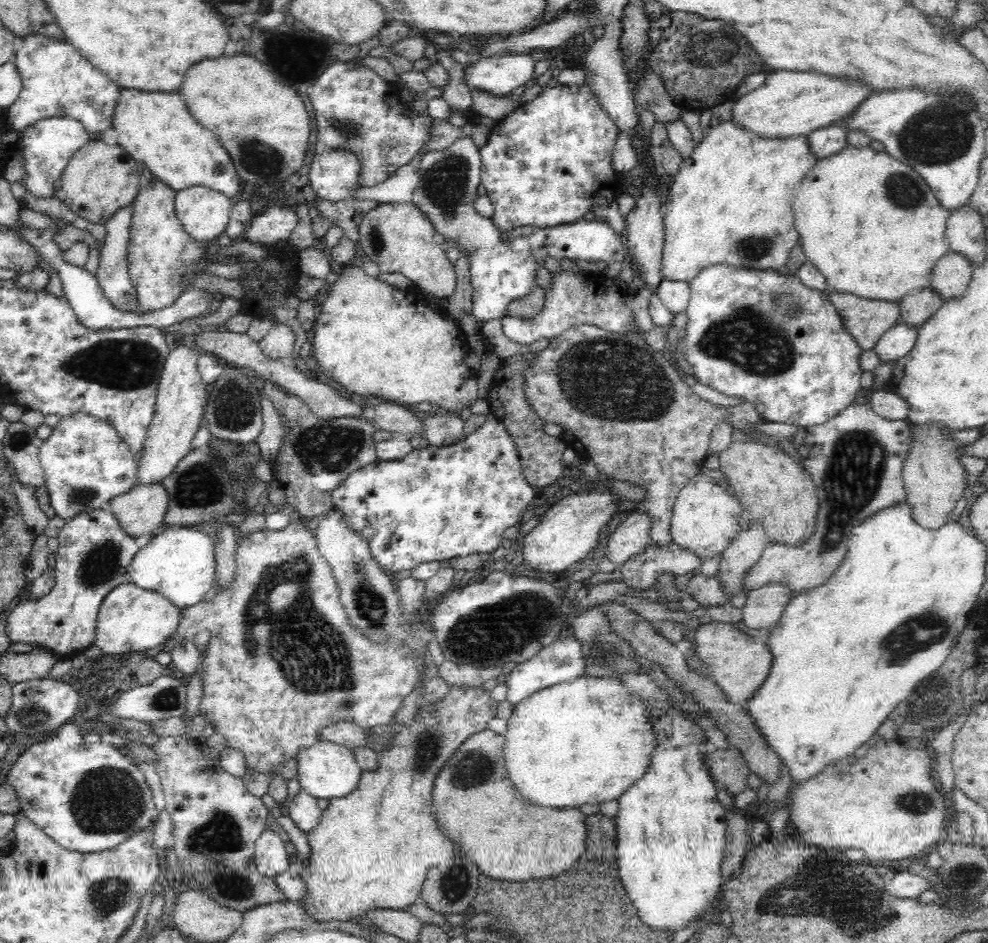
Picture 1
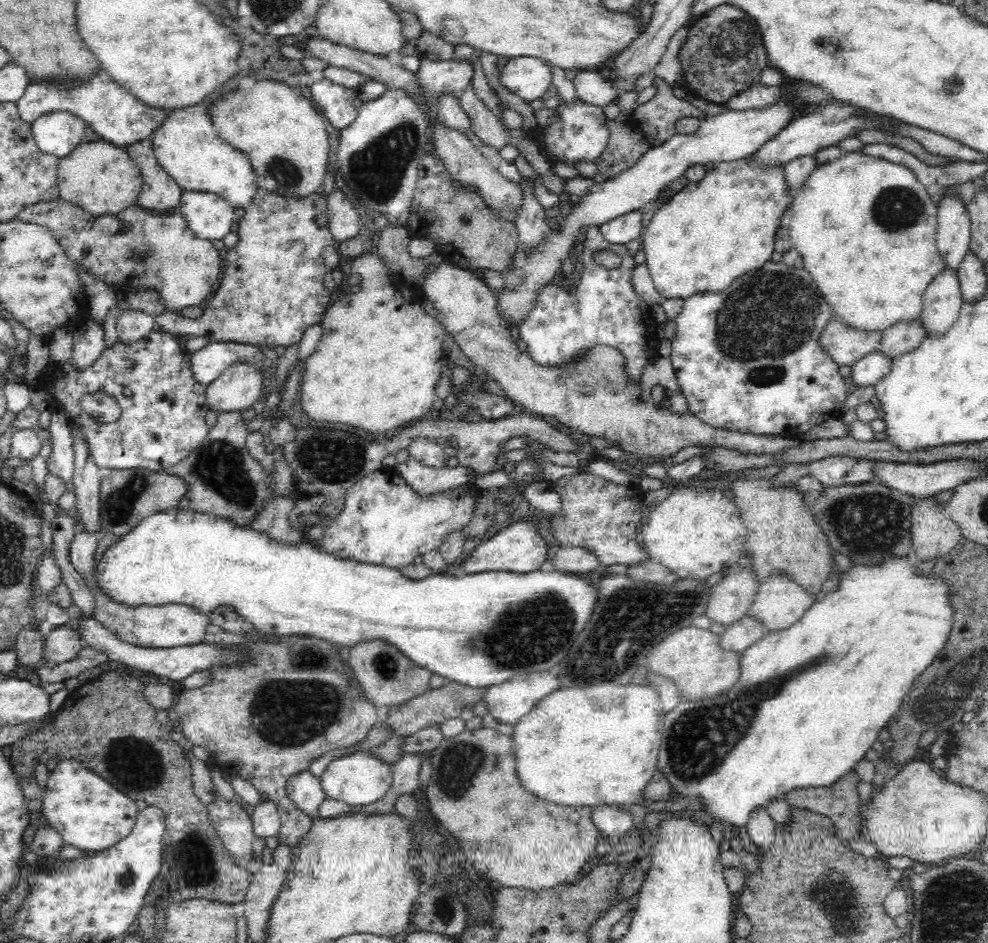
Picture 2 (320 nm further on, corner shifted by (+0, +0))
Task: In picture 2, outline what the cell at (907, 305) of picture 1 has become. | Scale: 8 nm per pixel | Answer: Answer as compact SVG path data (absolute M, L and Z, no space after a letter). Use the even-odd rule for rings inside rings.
M919 320L912 321L911 323L908 321L896 323L882 332L880 349L876 352L884 353L890 357L890 360L893 360L893 358L897 356L905 355L908 352L912 352L912 350L918 349L926 336L925 329L922 327L922 323L920 323Z

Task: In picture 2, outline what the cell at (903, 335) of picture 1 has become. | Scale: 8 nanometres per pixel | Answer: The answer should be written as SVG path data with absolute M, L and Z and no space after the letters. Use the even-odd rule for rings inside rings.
M874 351L851 366L849 377L856 388L874 386L890 372L890 364L888 355Z

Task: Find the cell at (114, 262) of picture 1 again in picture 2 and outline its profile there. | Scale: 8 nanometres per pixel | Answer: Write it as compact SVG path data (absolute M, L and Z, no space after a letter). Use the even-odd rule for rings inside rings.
M140 310L123 311L117 320L117 340L127 346L142 342L157 329L155 318Z

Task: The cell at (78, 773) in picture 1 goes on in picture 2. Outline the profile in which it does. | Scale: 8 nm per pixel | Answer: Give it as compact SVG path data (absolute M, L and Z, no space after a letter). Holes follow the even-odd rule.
M73 759L56 764L56 772L50 774L48 788L44 789L40 809L50 828L62 835L63 842L94 853L114 846L130 835L139 814L133 799Z

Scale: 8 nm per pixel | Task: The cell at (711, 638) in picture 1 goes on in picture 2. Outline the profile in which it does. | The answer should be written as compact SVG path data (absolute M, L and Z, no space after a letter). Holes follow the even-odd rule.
M695 625L674 631L656 648L647 654L644 667L649 672L668 677L674 681L680 693L680 701L697 701L714 698L728 690L740 676L740 656L732 651L722 650L720 636L709 629Z

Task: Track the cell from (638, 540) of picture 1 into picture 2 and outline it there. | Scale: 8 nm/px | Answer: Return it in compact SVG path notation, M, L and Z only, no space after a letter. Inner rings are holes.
M572 547L553 548L549 560L545 564L552 564L554 570L562 570L562 572L588 572L588 570L600 566L594 554L584 548Z

